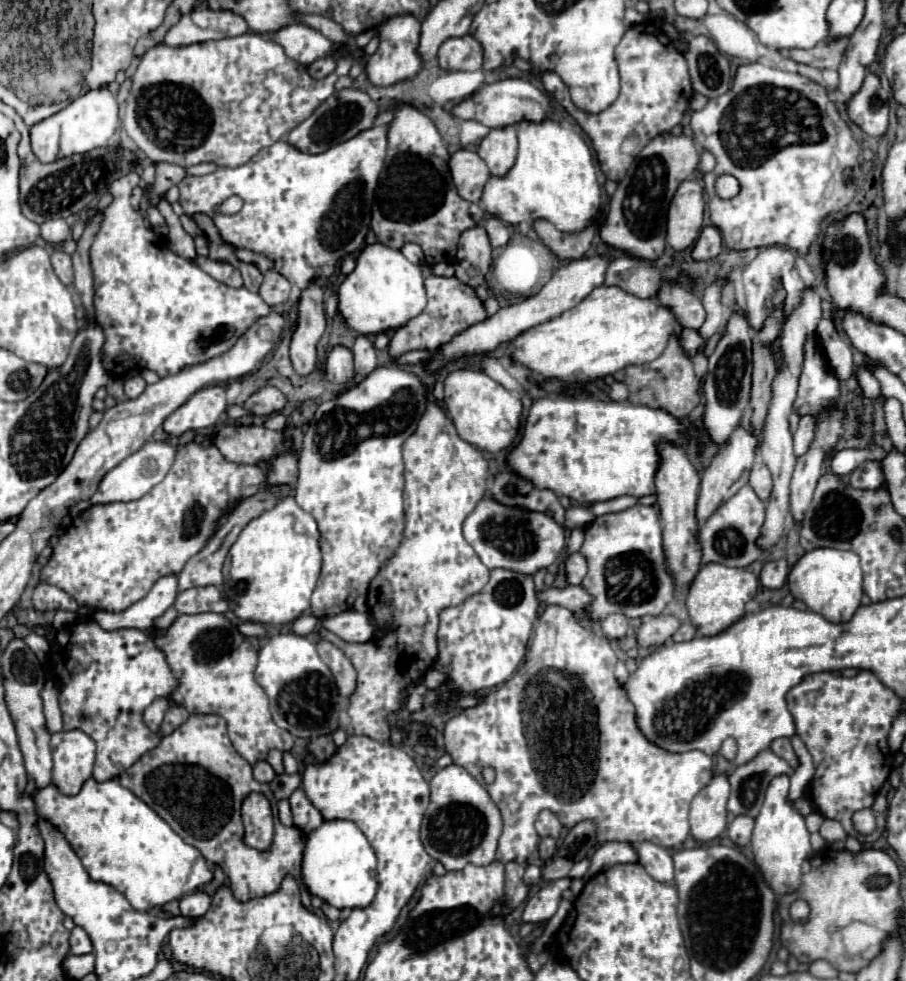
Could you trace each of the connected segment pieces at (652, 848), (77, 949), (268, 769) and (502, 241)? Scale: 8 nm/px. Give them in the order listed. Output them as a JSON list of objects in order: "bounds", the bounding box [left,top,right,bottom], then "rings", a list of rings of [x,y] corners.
[{"bounds":[635,842,675,886],"rings":[[[641,842],[635,846],[637,846],[637,852],[641,854],[639,864],[647,870],[647,874],[661,884],[673,886],[675,884],[675,874],[673,874],[675,870],[673,870],[671,852],[657,846],[657,844],[651,844],[651,842]]]},{"bounds":[69,926,93,954],"rings":[[[75,926],[71,930],[71,936],[69,936],[69,946],[71,946],[71,954],[91,954],[93,952],[93,944],[91,944],[91,938],[87,936],[87,932],[79,926]]]},{"bounds":[253,760,277,782],"rings":[[[261,760],[253,766],[253,776],[259,780],[259,782],[271,782],[277,774],[273,770],[273,766],[267,762],[267,760]]]},{"bounds":[483,216,509,248],"rings":[[[491,216],[491,218],[485,220],[483,226],[485,226],[487,234],[489,234],[489,240],[491,240],[491,246],[493,248],[505,246],[509,242],[509,228],[507,228],[507,224],[503,220]]]}]

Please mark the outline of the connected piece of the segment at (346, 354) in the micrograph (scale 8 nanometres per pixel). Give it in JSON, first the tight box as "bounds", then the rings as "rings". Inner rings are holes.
{"bounds":[325,346,353,384],"rings":[[[333,346],[327,362],[325,362],[325,374],[329,382],[347,384],[353,378],[353,352],[347,346]]]}

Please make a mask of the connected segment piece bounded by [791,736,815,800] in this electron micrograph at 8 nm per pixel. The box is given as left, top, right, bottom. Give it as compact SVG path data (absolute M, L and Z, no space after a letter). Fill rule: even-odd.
M793 736L791 742L793 742L793 750L795 750L795 754L799 756L799 762L801 762L799 768L791 776L791 798L799 800L803 796L805 786L809 786L809 782L815 778L815 766L813 766L811 754L807 752L805 744L801 742L801 738Z

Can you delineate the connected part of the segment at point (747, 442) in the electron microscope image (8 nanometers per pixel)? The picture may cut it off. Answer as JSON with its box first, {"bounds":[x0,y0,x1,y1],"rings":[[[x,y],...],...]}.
{"bounds":[697,424,759,526],"rings":[[[739,424],[739,428],[735,428],[735,432],[719,448],[715,458],[711,460],[711,464],[703,472],[701,492],[699,492],[699,502],[697,502],[697,522],[699,522],[699,526],[705,524],[705,518],[709,518],[709,514],[713,514],[713,510],[717,510],[717,506],[721,506],[721,502],[729,500],[741,486],[747,484],[751,466],[757,458],[757,450],[759,450],[759,440],[753,434],[753,430]]]}

